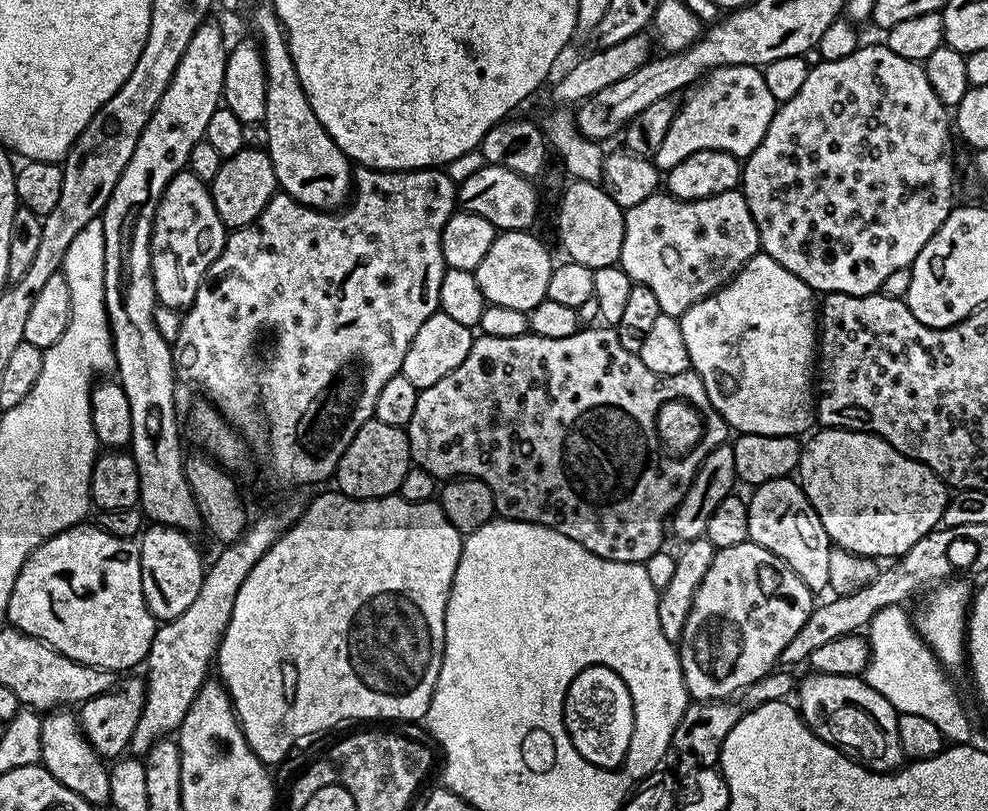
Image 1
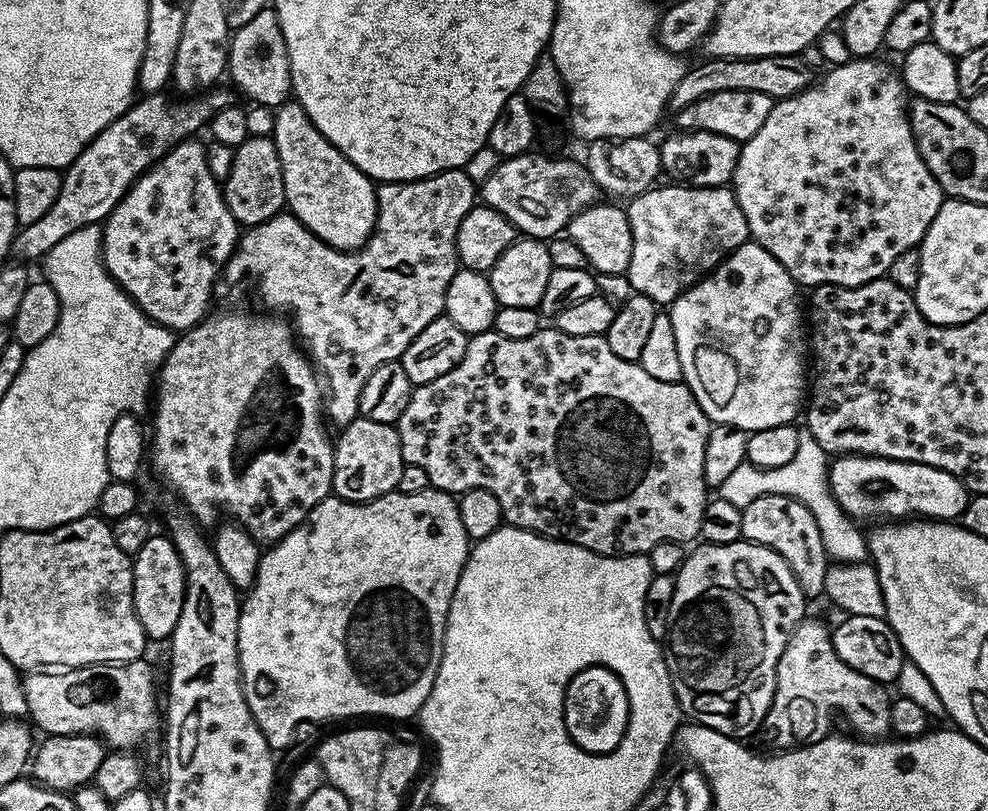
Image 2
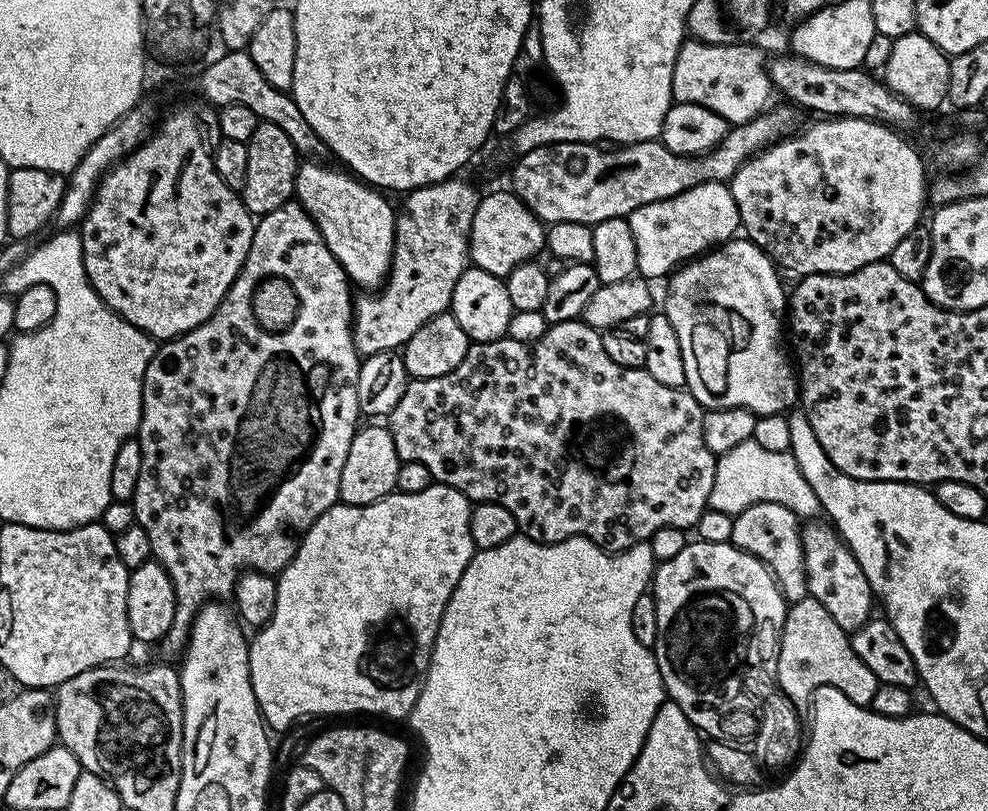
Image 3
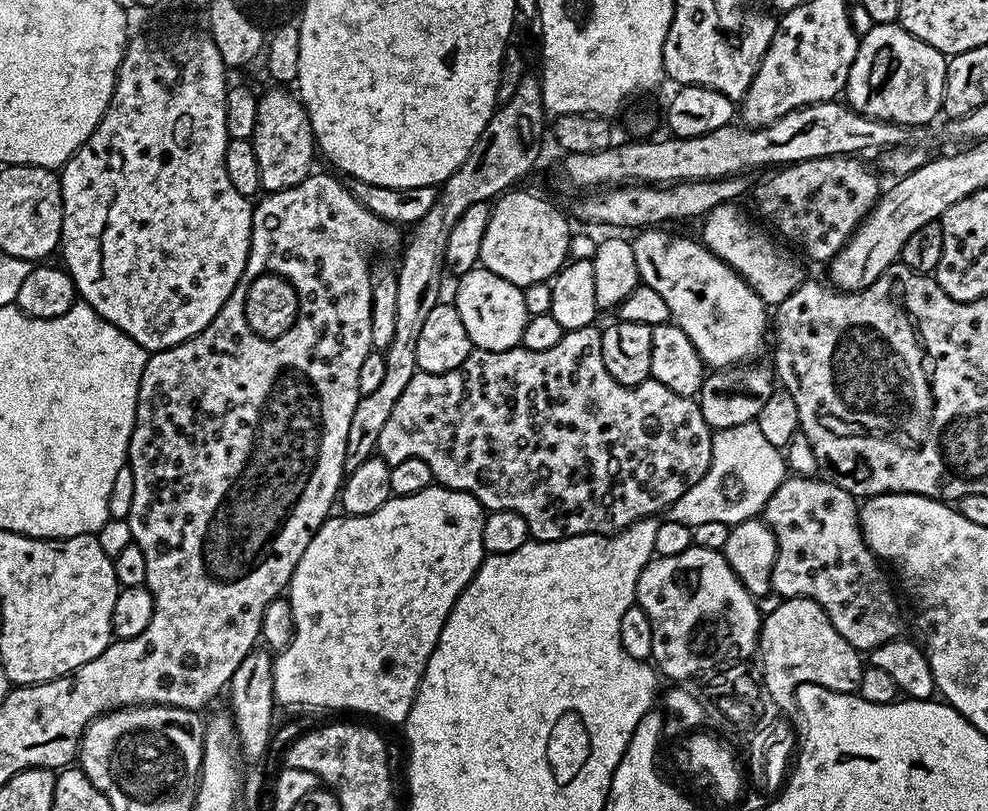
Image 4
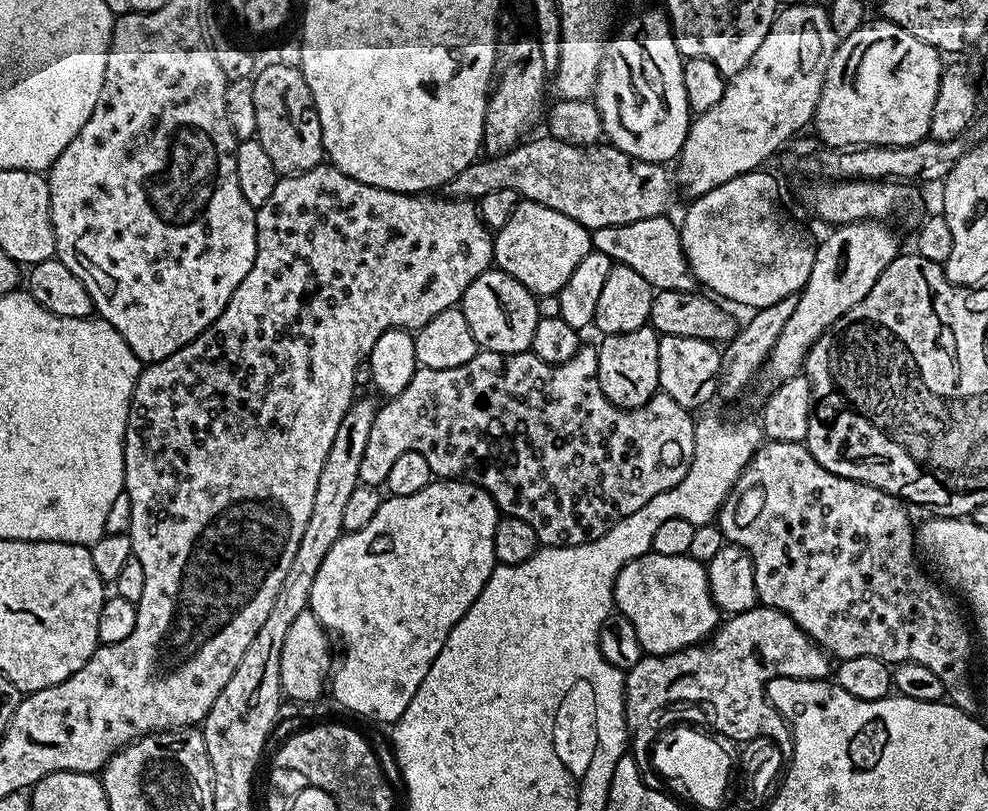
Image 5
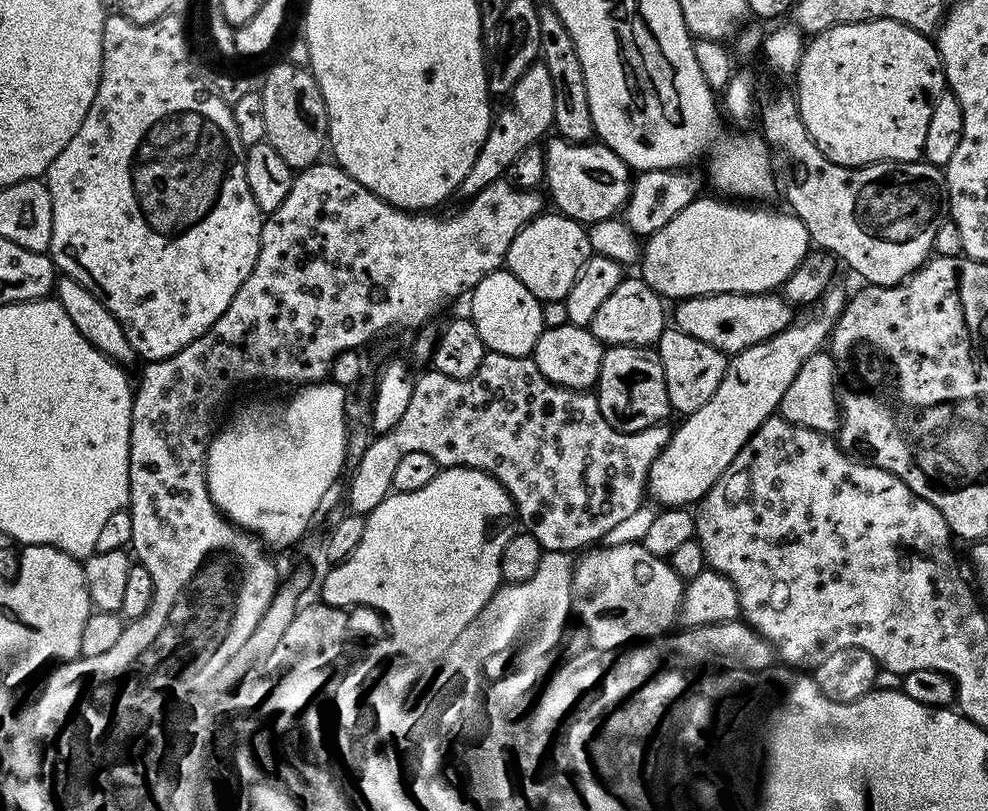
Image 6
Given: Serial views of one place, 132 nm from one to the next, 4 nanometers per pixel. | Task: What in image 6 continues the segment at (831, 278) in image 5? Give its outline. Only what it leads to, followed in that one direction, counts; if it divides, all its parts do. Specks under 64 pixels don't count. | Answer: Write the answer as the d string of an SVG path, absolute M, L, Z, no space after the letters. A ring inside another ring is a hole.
M833 286L820 297L818 309L820 313L812 316L809 320L797 319L791 328L774 334L766 342L758 342L758 346L750 346L746 350L735 353L729 359L726 370L722 374L722 382L718 382L718 390L710 394L710 402L698 410L687 413L680 425L672 428L672 436L668 439L667 446L662 454L653 462L648 475L647 491L657 500L660 506L692 506L703 500L704 495L712 489L714 482L722 478L722 474L738 458L742 446L766 422L768 417L777 415L782 394L790 390L790 382L794 382L794 374L802 370L802 362L810 358L815 352L821 351L829 339L834 327L834 322L844 310L846 295L839 286Z

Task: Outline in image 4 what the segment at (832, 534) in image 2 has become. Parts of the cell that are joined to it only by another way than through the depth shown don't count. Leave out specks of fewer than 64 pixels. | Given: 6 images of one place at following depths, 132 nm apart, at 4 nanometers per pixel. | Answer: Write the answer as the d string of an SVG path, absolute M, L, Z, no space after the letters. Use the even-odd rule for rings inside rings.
M753 422L742 426L717 428L712 433L712 453L706 474L678 502L667 509L667 519L682 522L687 528L702 526L702 522L740 524L763 513L766 502L786 478L786 456L783 451L770 446Z

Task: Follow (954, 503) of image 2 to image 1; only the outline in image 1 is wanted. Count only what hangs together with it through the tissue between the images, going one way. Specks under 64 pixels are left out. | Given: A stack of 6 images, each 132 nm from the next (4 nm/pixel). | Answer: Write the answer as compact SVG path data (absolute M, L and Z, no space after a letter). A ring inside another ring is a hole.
M820 428L817 433L817 436L809 444L803 445L800 453L798 483L803 488L810 506L814 506L814 510L819 514L822 526L835 547L845 548L847 552L853 552L856 556L895 558L906 554L906 550L910 550L910 546L914 546L914 542L918 542L918 538L922 538L926 533L933 531L943 521L944 508L948 505L950 492L944 481L935 472L930 471L927 466L920 464L917 460L911 460L908 456L903 456L898 450L894 450L894 446L885 442L882 437L871 436L869 432L855 432L849 428Z

